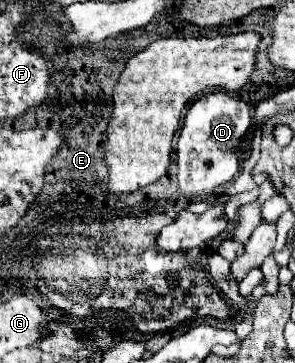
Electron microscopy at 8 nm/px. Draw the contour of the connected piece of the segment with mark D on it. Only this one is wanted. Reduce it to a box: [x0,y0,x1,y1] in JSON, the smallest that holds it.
[177,92,253,198]

